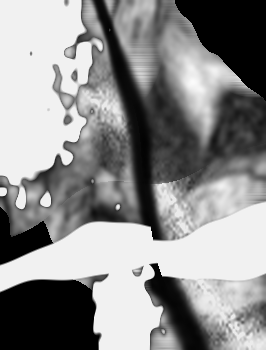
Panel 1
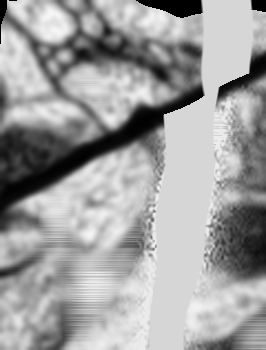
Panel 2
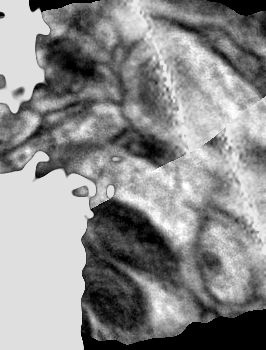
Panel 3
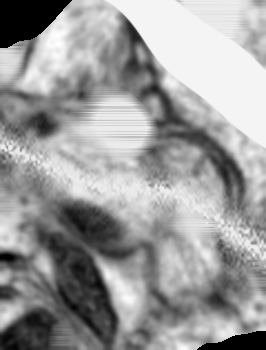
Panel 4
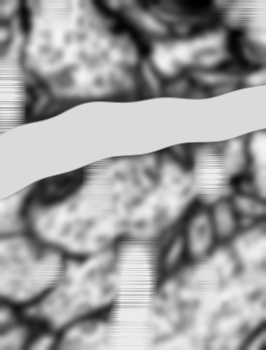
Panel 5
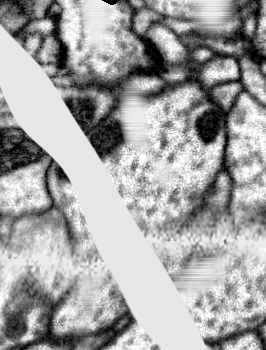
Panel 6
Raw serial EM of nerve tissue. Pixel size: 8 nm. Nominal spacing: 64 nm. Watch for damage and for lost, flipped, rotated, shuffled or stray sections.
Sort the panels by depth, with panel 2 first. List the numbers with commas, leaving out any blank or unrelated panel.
2, 3, 1, 5, 4, 6

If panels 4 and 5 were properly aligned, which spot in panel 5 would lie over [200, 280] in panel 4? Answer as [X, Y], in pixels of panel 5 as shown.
[8, 275]

